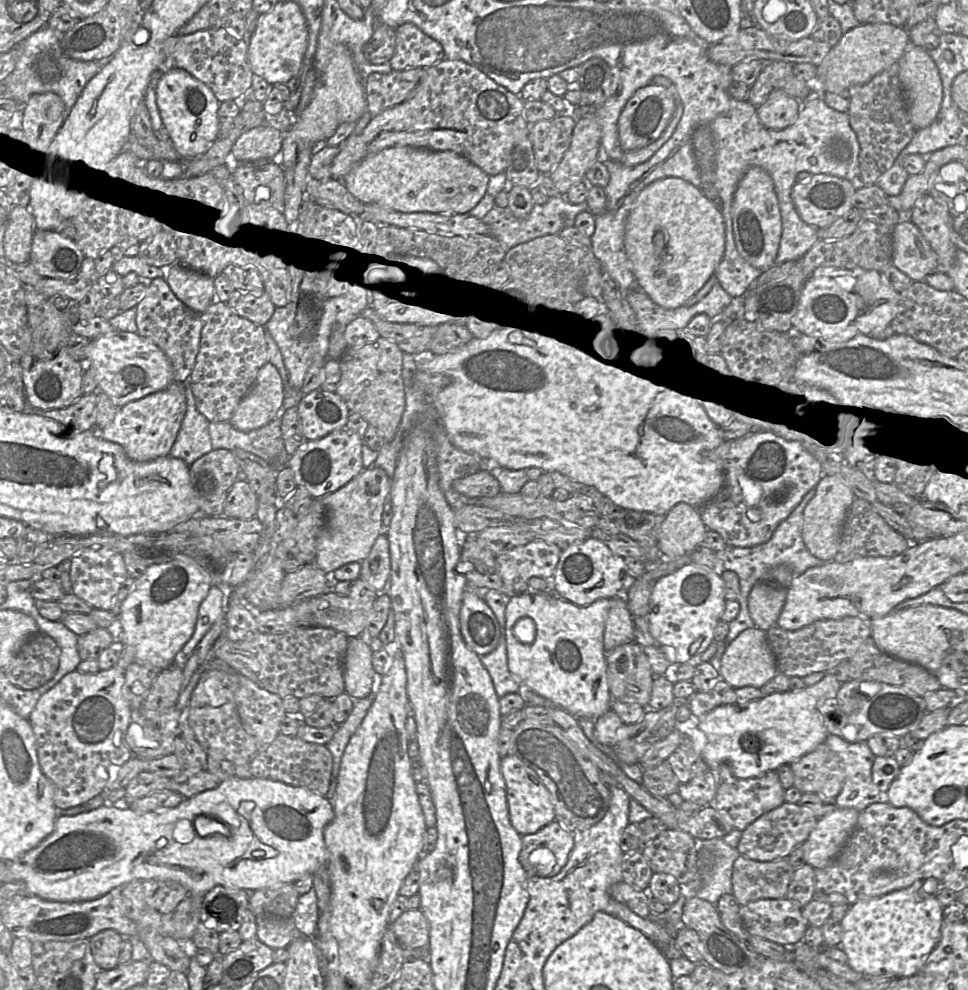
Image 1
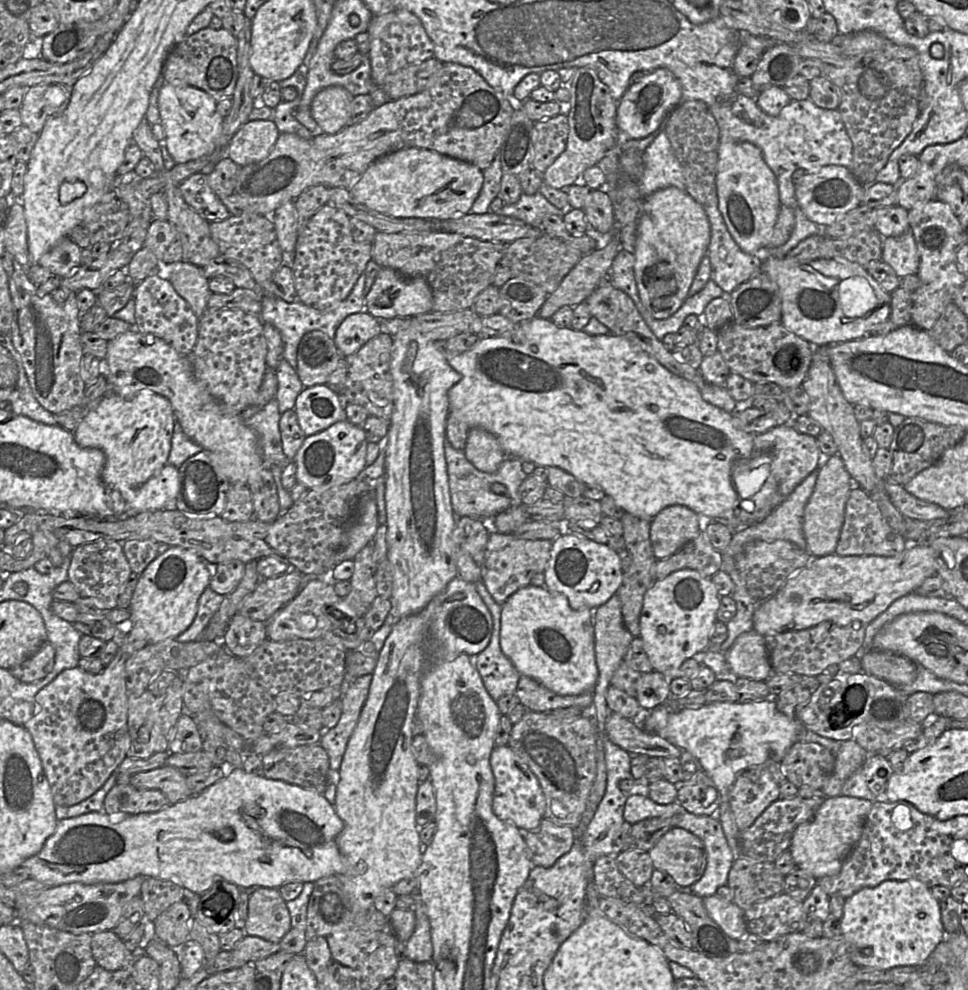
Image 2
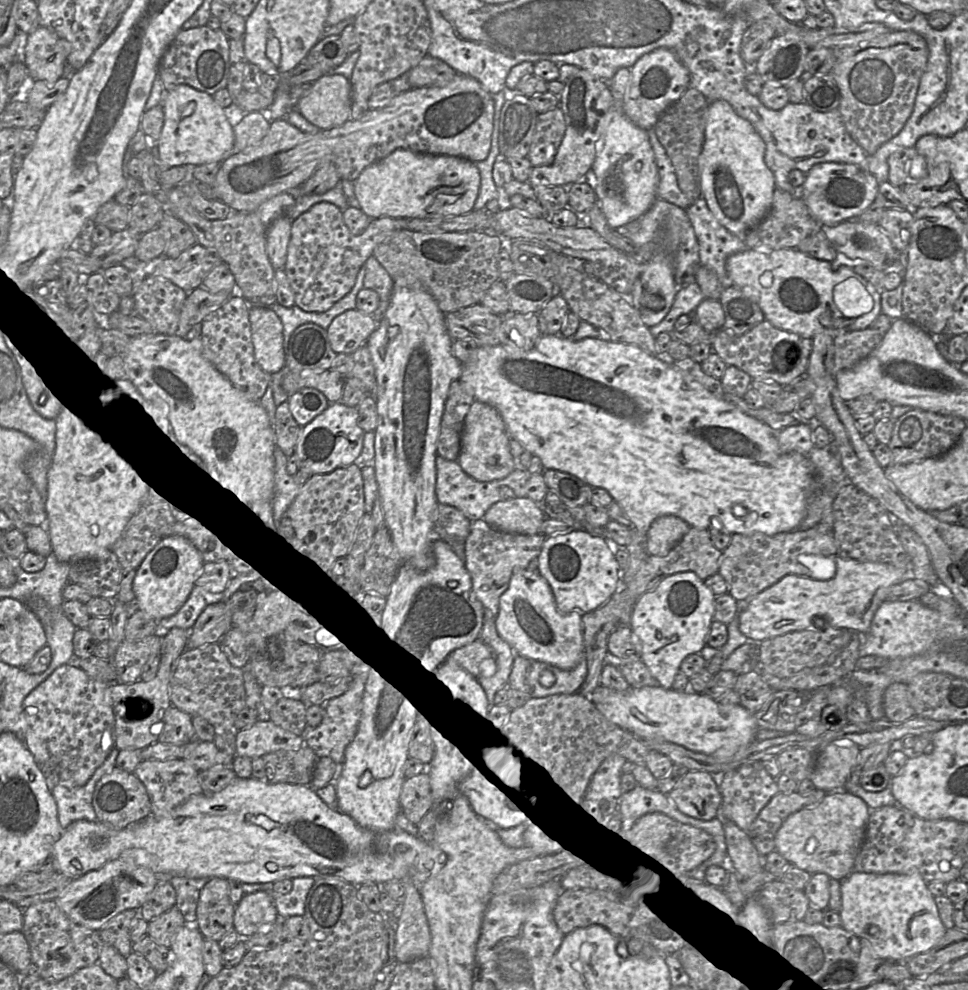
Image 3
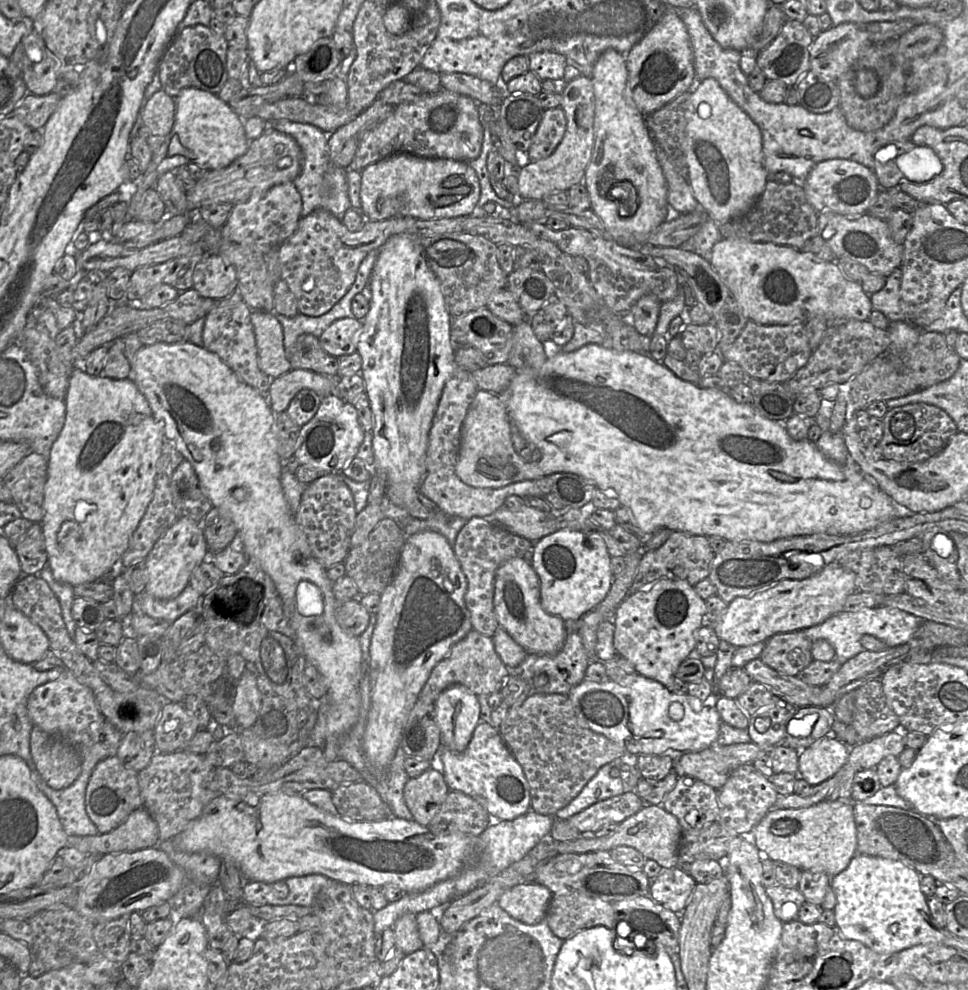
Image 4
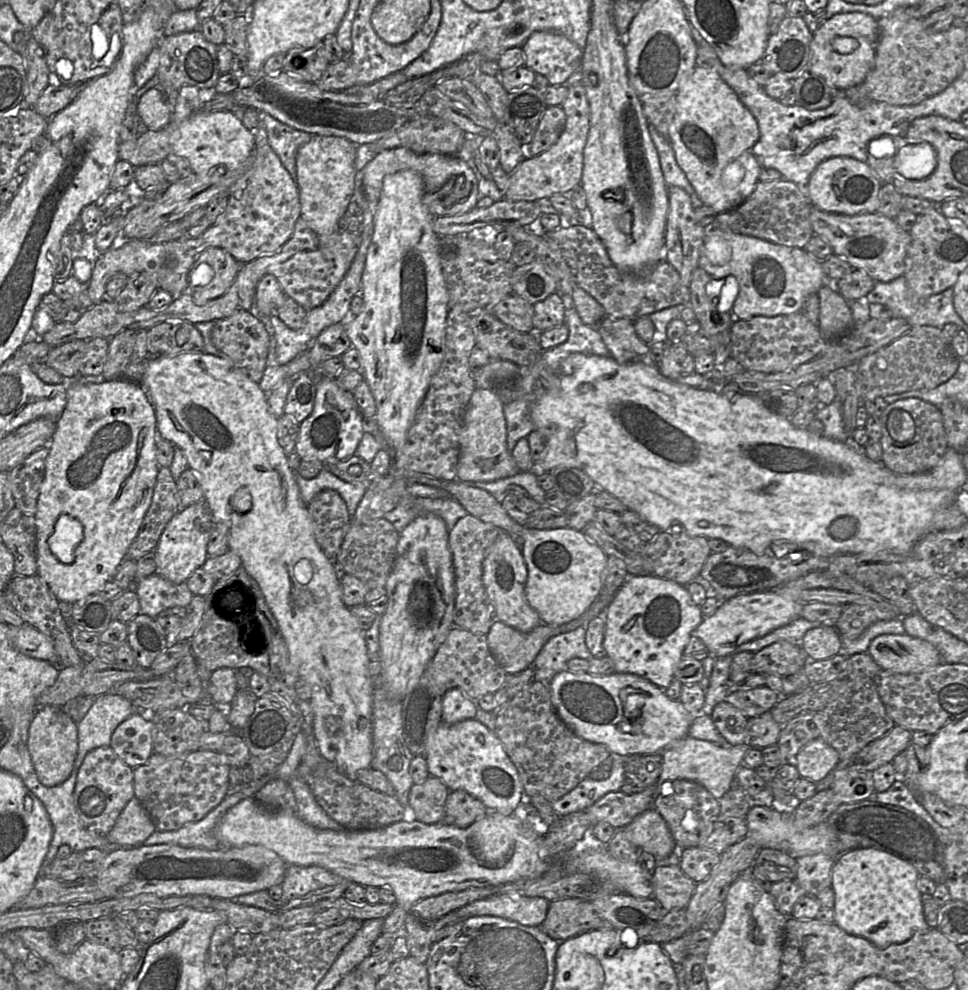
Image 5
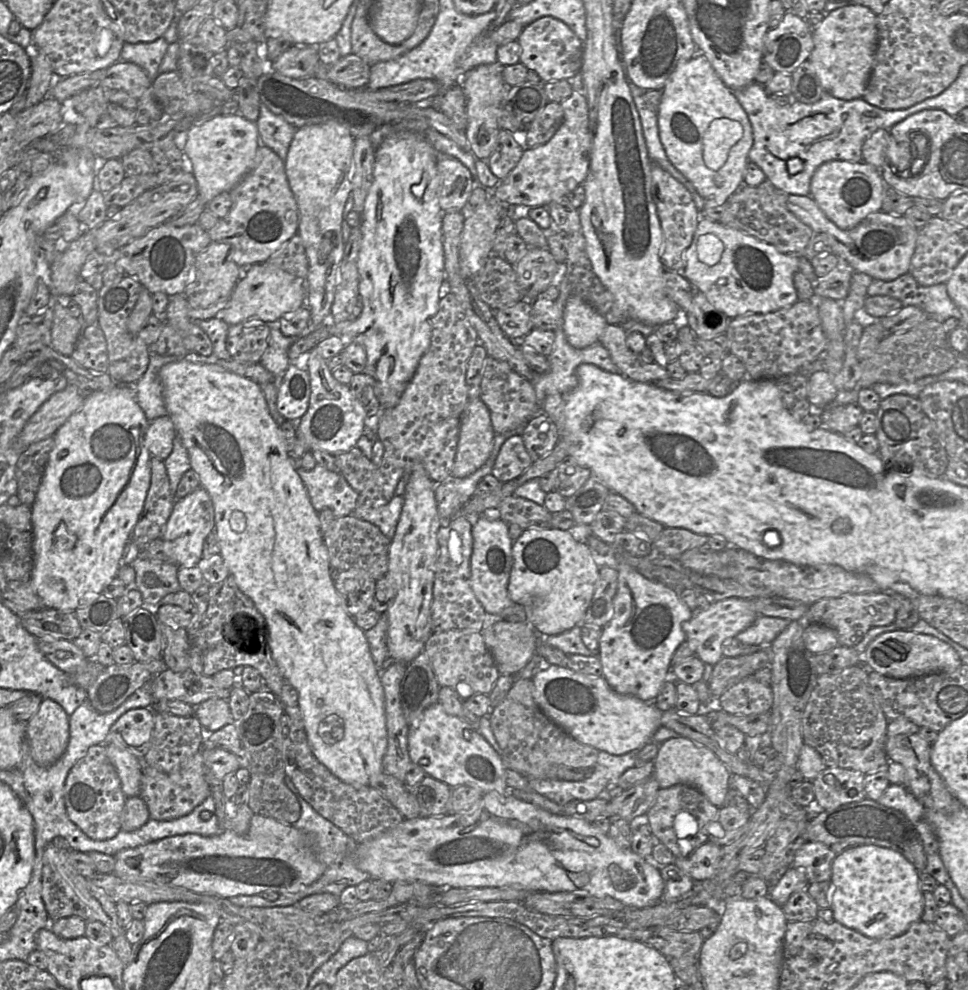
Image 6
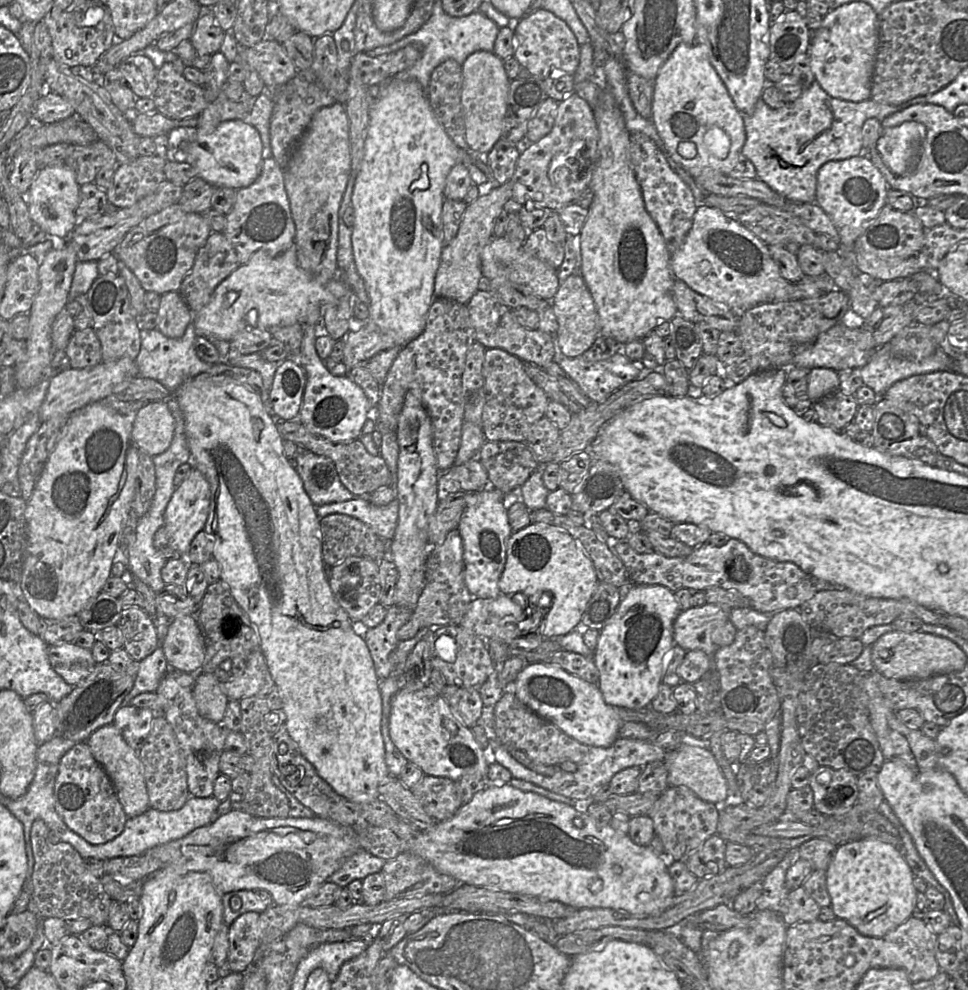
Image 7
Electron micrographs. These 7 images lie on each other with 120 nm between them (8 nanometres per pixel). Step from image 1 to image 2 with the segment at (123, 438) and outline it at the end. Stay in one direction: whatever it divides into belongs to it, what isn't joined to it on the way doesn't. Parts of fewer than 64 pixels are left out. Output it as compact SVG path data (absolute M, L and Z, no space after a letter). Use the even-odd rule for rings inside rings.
M142 390L133 398L122 398L113 393L104 395L87 413L73 432L75 442L82 448L97 448L105 454L102 481L105 487L115 489L127 502L132 502L135 492L167 464L171 449L175 416L169 400L150 390Z

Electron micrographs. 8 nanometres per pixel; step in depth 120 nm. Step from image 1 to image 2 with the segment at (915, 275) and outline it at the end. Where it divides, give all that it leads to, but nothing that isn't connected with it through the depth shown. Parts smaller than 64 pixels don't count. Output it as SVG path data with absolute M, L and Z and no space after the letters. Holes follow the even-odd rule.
M910 231L897 237L883 238L882 261L893 268L898 277L917 274L919 269L919 254L915 239Z

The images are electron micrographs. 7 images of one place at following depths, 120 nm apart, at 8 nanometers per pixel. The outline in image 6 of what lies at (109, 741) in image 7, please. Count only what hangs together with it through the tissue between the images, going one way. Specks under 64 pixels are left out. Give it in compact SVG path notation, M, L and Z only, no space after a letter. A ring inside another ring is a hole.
M104 744L106 754L121 780L122 790L125 796L140 796L142 760L125 749L113 744Z

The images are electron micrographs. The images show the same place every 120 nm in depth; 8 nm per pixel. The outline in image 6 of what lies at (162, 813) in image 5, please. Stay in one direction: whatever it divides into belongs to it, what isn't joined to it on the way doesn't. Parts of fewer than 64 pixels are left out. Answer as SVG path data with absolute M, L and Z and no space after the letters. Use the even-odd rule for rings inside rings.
M203 747L178 772L164 773L142 761L140 797L148 807L150 818L174 820L192 812L211 795L213 784L221 784L228 773L239 767L235 754L219 747Z

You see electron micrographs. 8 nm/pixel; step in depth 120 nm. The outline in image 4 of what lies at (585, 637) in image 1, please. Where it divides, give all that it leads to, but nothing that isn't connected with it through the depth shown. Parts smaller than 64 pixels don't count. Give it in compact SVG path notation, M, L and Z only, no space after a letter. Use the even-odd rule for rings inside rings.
M511 558L497 569L494 582L494 607L499 626L506 630L528 654L554 655L562 649L568 635L565 621L542 608L539 577L525 558Z

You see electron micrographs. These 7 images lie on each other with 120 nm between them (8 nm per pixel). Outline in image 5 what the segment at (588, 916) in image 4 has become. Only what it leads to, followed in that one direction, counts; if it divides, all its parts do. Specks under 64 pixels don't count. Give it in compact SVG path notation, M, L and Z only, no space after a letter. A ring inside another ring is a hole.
M571 897L551 901L542 930L558 942L595 929L603 929L602 918L591 901Z

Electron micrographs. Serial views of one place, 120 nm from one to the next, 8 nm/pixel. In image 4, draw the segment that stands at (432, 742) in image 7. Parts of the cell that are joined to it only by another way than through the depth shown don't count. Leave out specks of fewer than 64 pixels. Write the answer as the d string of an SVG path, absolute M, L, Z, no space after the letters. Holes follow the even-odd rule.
M480 721L467 748L454 752L442 747L432 767L442 772L450 790L461 791L476 800L490 815L510 821L531 808L530 789L521 765L504 743L497 728Z

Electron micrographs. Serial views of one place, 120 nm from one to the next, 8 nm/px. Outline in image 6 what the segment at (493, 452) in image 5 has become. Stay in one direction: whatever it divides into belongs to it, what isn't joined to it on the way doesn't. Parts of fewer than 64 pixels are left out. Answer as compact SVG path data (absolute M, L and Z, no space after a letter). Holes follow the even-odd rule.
M481 398L470 399L461 417L452 476L464 478L478 470L491 454L494 437L487 406Z

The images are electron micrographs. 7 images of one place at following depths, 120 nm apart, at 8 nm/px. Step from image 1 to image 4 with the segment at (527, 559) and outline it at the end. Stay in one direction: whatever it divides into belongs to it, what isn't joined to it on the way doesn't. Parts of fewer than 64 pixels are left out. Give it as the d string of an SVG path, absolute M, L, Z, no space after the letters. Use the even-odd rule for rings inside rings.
M472 517L459 531L454 553L467 578L465 604L470 613L472 629L493 637L499 627L494 607L494 582L497 569L507 560L523 557L534 543L494 523L491 519Z

